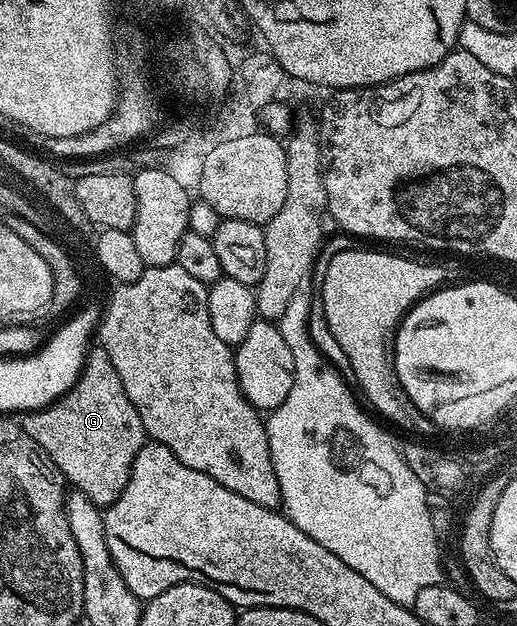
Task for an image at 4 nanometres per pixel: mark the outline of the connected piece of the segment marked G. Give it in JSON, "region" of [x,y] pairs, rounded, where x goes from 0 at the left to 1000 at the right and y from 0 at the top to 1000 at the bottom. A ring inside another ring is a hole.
{"region":[[[191,553],[172,554],[162,585],[139,618],[99,645],[44,660],[50,693],[91,728],[101,746],[145,784],[166,789],[199,815],[211,812],[244,783],[267,719],[282,706],[282,692],[259,642],[236,623],[236,604],[221,591],[221,578]]]}

